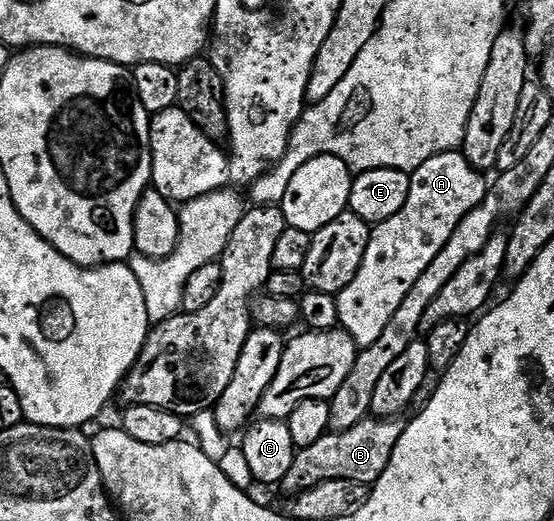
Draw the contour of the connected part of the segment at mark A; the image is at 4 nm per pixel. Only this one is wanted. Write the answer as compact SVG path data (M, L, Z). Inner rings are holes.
M462 151L442 152L429 158L410 173L409 198L393 218L374 225L369 246L363 255L361 270L337 294L339 324L350 334L360 349L373 346L389 318L397 314L397 306L405 300L405 294L413 290L413 282L425 274L429 262L437 256L469 210L473 210L486 198L489 184L484 173L478 172L462 154Z

